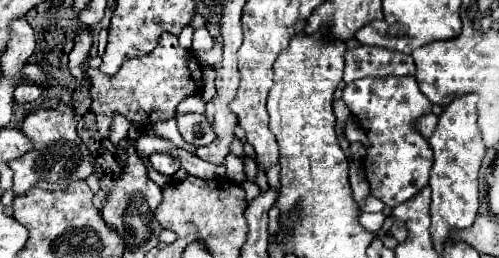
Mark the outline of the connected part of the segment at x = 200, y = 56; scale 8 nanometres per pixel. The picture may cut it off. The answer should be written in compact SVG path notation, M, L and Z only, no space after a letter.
M214 40L214 46L210 48L210 50L204 50L204 52L196 52L194 50L194 56L196 56L196 60L202 64L202 66L214 66L214 64L218 64L220 60L222 60L222 44L220 42L216 42Z

